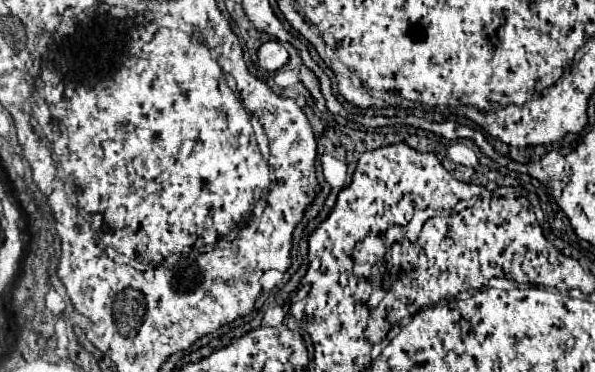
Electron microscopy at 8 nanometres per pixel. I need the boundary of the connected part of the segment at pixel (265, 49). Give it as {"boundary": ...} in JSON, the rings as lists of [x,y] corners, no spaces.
{"boundary":[[[268,41],[258,49],[258,63],[266,71],[278,71],[280,67],[284,67],[288,63],[288,59],[290,59],[288,51],[278,41]]]}

